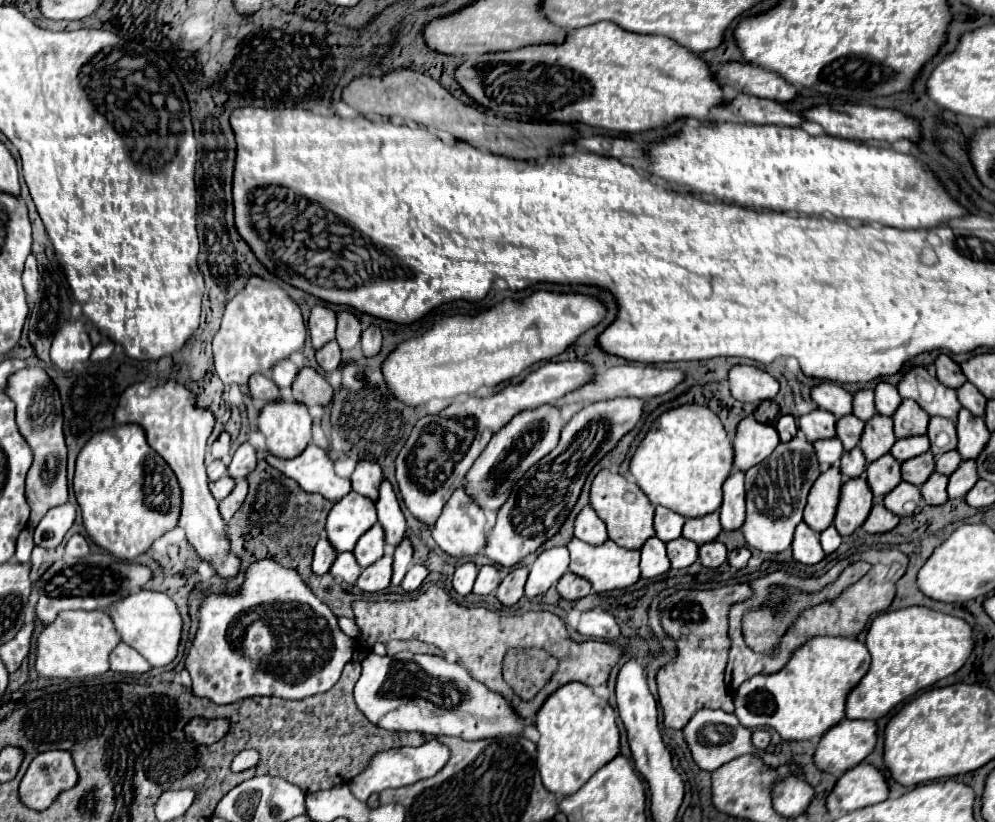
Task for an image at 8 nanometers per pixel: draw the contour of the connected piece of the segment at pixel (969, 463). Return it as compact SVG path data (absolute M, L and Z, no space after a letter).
M965 460L961 462L961 466L949 476L949 498L963 498L979 480L977 474L977 464L973 460Z

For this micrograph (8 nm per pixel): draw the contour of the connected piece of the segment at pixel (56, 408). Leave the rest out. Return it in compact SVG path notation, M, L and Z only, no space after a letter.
M27 366L15 374L9 376L7 388L3 390L15 404L17 404L17 426L23 438L29 442L33 448L35 460L27 472L27 502L31 506L31 518L29 518L29 528L35 528L39 520L47 514L49 508L61 506L67 502L67 446L65 446L65 434L63 434L63 406L61 406L61 396L45 368L41 366Z

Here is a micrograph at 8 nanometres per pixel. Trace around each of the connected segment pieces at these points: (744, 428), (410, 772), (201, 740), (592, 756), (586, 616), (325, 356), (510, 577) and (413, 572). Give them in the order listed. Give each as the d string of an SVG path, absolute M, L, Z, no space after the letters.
M747 416L739 422L735 436L735 462L733 466L739 472L749 470L751 466L765 460L779 444L779 434L773 426L757 422L753 416Z
M433 738L431 742L425 742L423 746L417 746L417 748L395 748L389 752L375 754L373 760L369 762L369 766L351 780L353 796L357 800L365 802L369 798L369 794L373 794L373 792L415 784L419 780L435 776L447 764L447 760L449 760L449 748L443 742L439 742L437 738Z
M197 718L197 720L191 720L185 728L187 728L187 734L197 744L213 744L213 742L219 742L227 734L229 724L225 720Z
M565 684L541 706L535 726L541 734L537 742L537 766L545 788L561 798L575 794L587 778L619 756L619 730L615 712L607 700L593 694L585 684Z
M587 610L581 612L581 620L575 628L581 636L587 638L605 638L605 640L613 640L619 636L619 626L615 622L613 616L609 616L603 610Z
M335 340L327 342L325 346L321 346L321 350L317 350L317 362L325 372L337 370L337 366L341 364L341 348Z
M515 568L515 570L511 570L511 572L503 578L503 582L499 584L499 588L497 588L497 592L495 592L497 600L499 600L503 606L513 606L513 604L519 602L519 598L523 596L523 586L525 586L525 582L527 582L527 574L529 574L527 568Z
M415 564L415 566L405 574L405 578L403 578L403 582L401 582L401 588L403 588L405 592L415 592L415 590L421 586L421 582L425 580L427 574L429 574L429 572L427 572L425 566Z

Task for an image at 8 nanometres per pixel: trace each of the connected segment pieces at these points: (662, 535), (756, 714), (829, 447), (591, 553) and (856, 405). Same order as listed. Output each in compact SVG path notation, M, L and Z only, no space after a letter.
M657 506L657 510L655 510L655 530L657 530L659 540L671 542L671 540L679 538L683 524L685 524L685 518L681 514L675 514L669 508Z
M819 636L811 638L805 646L801 646L789 664L775 674L769 676L753 676L733 694L735 700L735 716L745 728L769 726L779 732L783 740L813 740L821 738L829 728L839 724L845 718L845 700L847 694L861 682L861 678L869 670L869 650L855 638L837 638L837 636Z
M831 438L831 440L819 440L813 442L815 450L817 450L817 458L823 466L833 466L835 462L841 460L841 456L845 454L843 444L839 442L839 438Z
M573 538L567 548L571 554L569 572L585 578L591 584L591 590L597 594L611 592L611 590L625 590L639 580L639 552L637 550L621 548L613 540L607 540L601 546L589 546L577 538Z
M861 390L853 396L853 414L857 418L861 418L863 422L867 422L869 418L873 418L875 410L875 402L873 402L873 392L871 390Z

